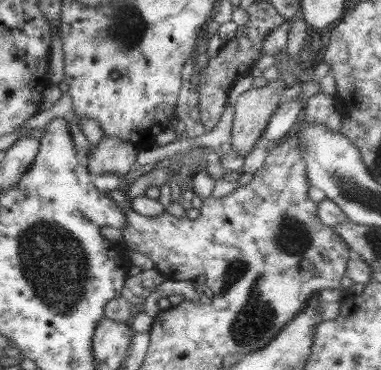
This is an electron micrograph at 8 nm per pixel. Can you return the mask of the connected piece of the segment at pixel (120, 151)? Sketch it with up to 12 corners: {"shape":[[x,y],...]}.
{"shape":[[104,135],[89,145],[91,175],[120,181],[135,165],[139,150],[122,138]]}

